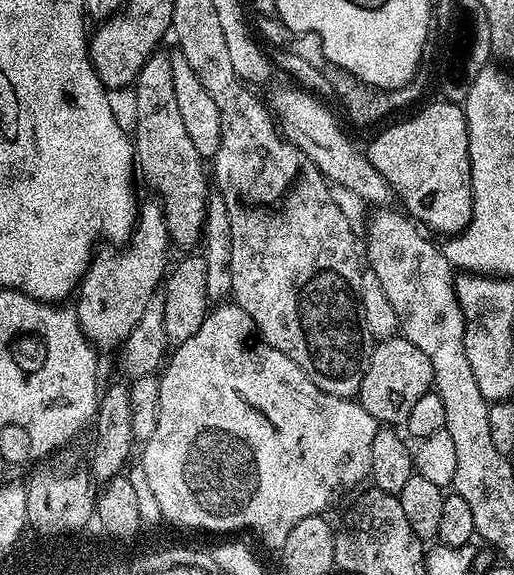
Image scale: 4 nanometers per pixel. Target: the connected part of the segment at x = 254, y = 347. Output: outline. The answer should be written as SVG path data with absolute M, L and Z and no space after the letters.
M219 304L208 313L207 319L179 346L170 351L165 365L162 367L159 379L159 403L157 404L157 428L153 428L153 436L149 436L147 442L142 443L143 459L141 465L145 472L145 480L149 480L149 488L153 497L160 505L162 517L168 522L176 522L179 526L188 526L191 530L252 530L259 534L259 538L275 552L282 551L285 539L289 532L314 514L322 515L323 509L334 500L335 494L355 486L359 481L366 479L371 472L371 457L373 456L373 436L381 428L369 412L357 400L338 398L332 394L326 394L289 356L277 352L259 337L249 312L245 312L240 306L234 304Z

